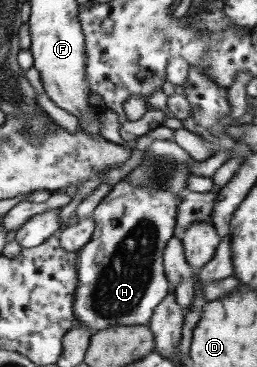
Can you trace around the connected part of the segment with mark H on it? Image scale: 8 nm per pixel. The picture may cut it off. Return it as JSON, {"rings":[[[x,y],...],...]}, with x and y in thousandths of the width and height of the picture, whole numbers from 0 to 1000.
{"rings":[[[494,488],[432,510],[428,526],[362,575],[358,594],[377,608],[377,624],[358,657],[304,684],[307,779],[288,834],[296,886],[327,888],[362,910],[455,888],[580,888],[611,837],[661,801],[665,771],[646,747],[638,695],[654,659],[681,643],[704,537],[650,515],[591,520],[580,501],[572,510],[521,510]]]}

